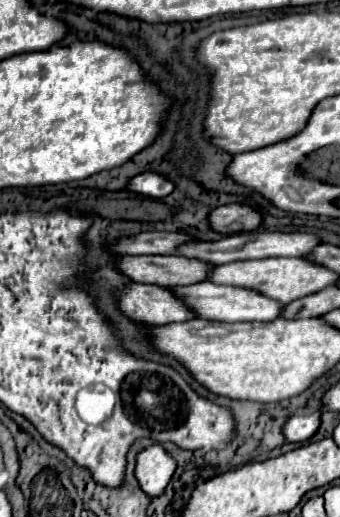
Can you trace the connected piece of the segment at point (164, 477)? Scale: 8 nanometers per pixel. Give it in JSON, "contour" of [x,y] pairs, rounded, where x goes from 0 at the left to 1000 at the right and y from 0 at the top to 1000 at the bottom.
{"contour":[[[441,861],[400,880],[394,919],[406,934],[418,926],[418,950],[459,961],[488,946],[494,930],[506,926],[512,903],[518,892],[476,868],[476,861]]]}

